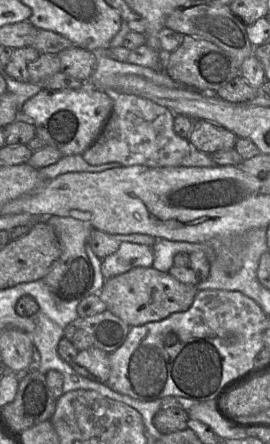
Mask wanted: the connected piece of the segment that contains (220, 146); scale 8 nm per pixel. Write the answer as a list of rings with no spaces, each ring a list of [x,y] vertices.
[[[193,120],[188,140],[193,149],[213,154],[233,149],[237,136],[230,130],[208,120]]]

